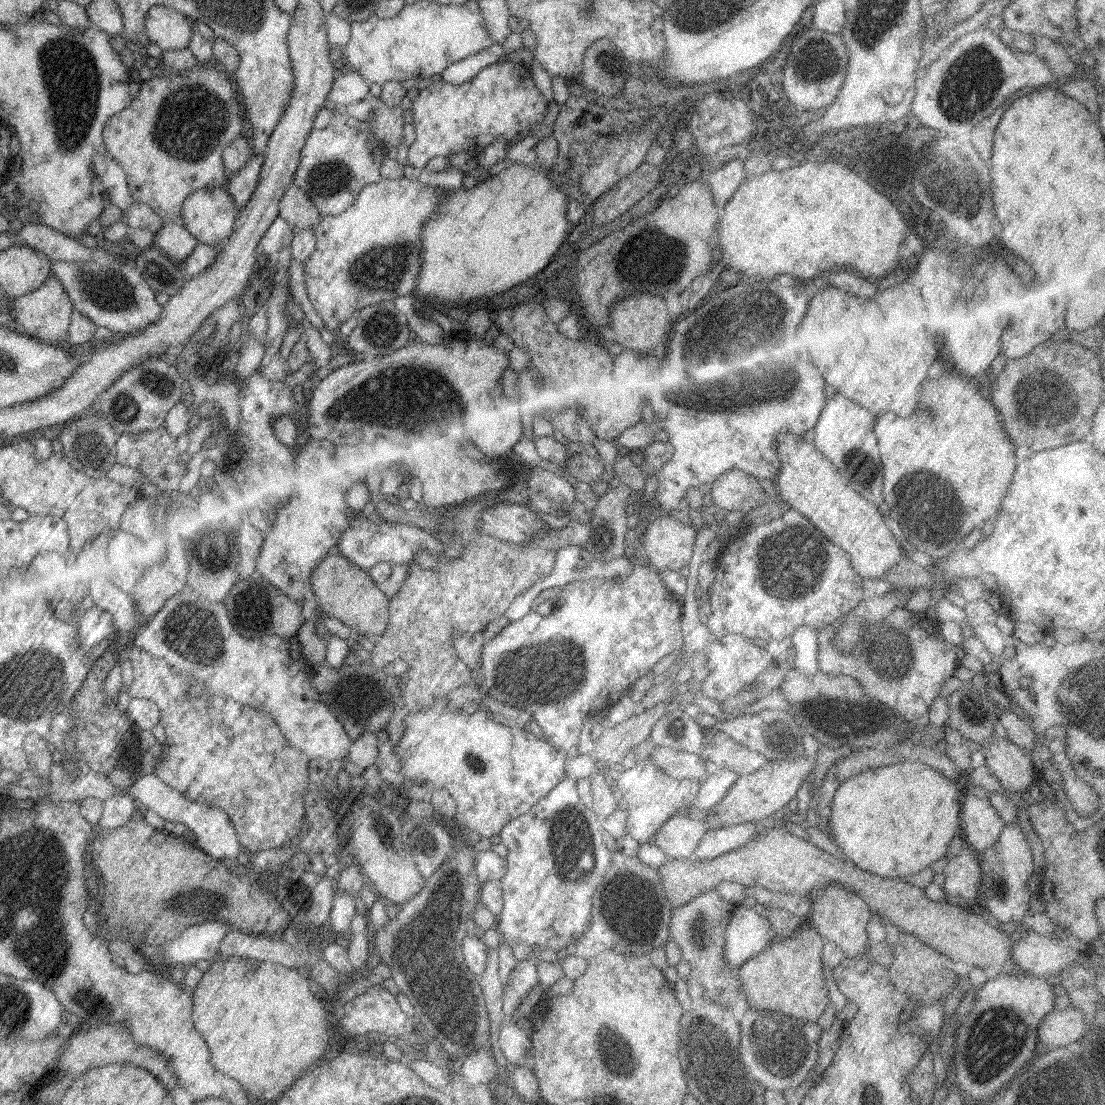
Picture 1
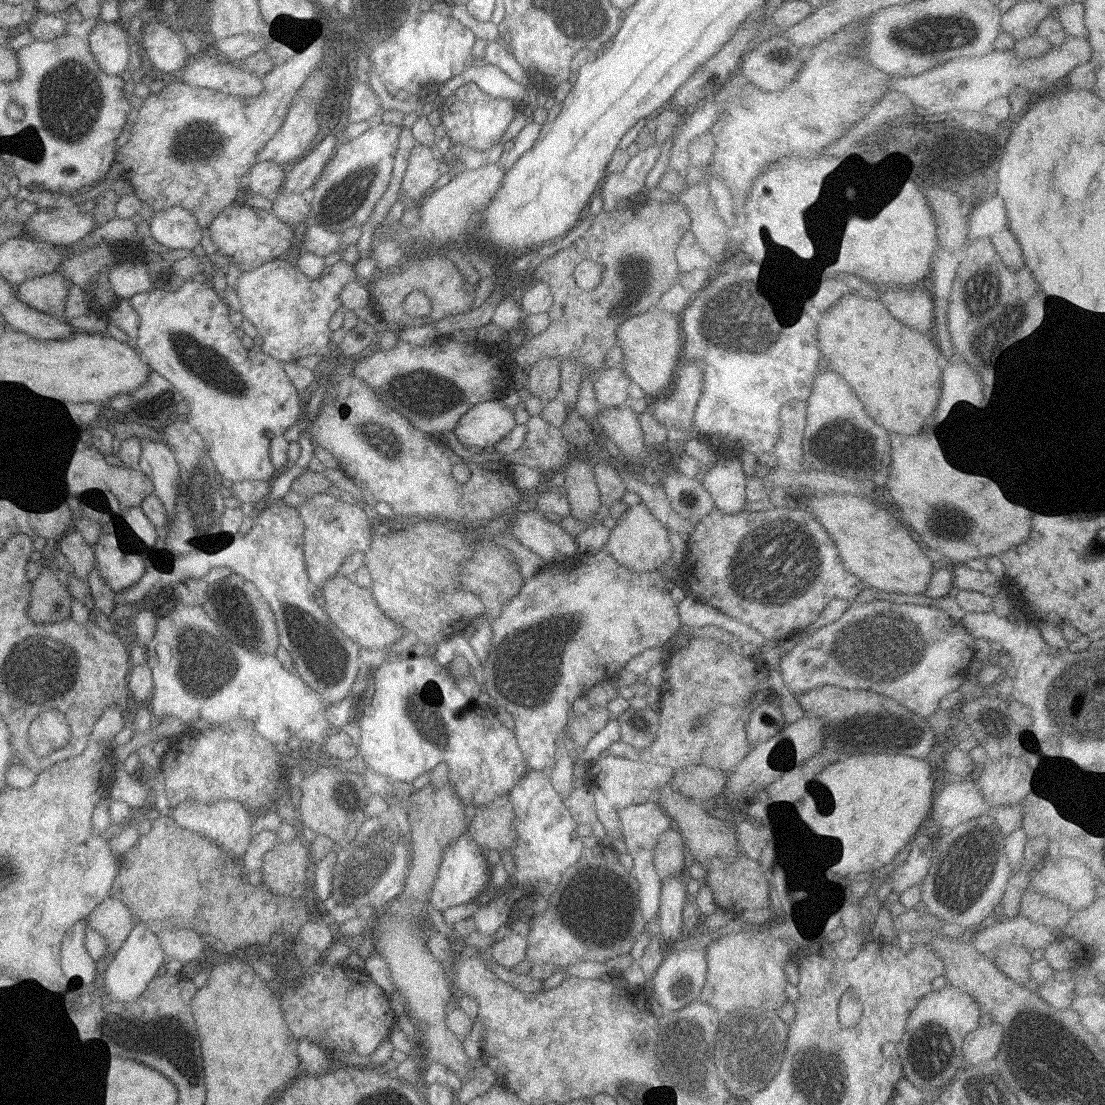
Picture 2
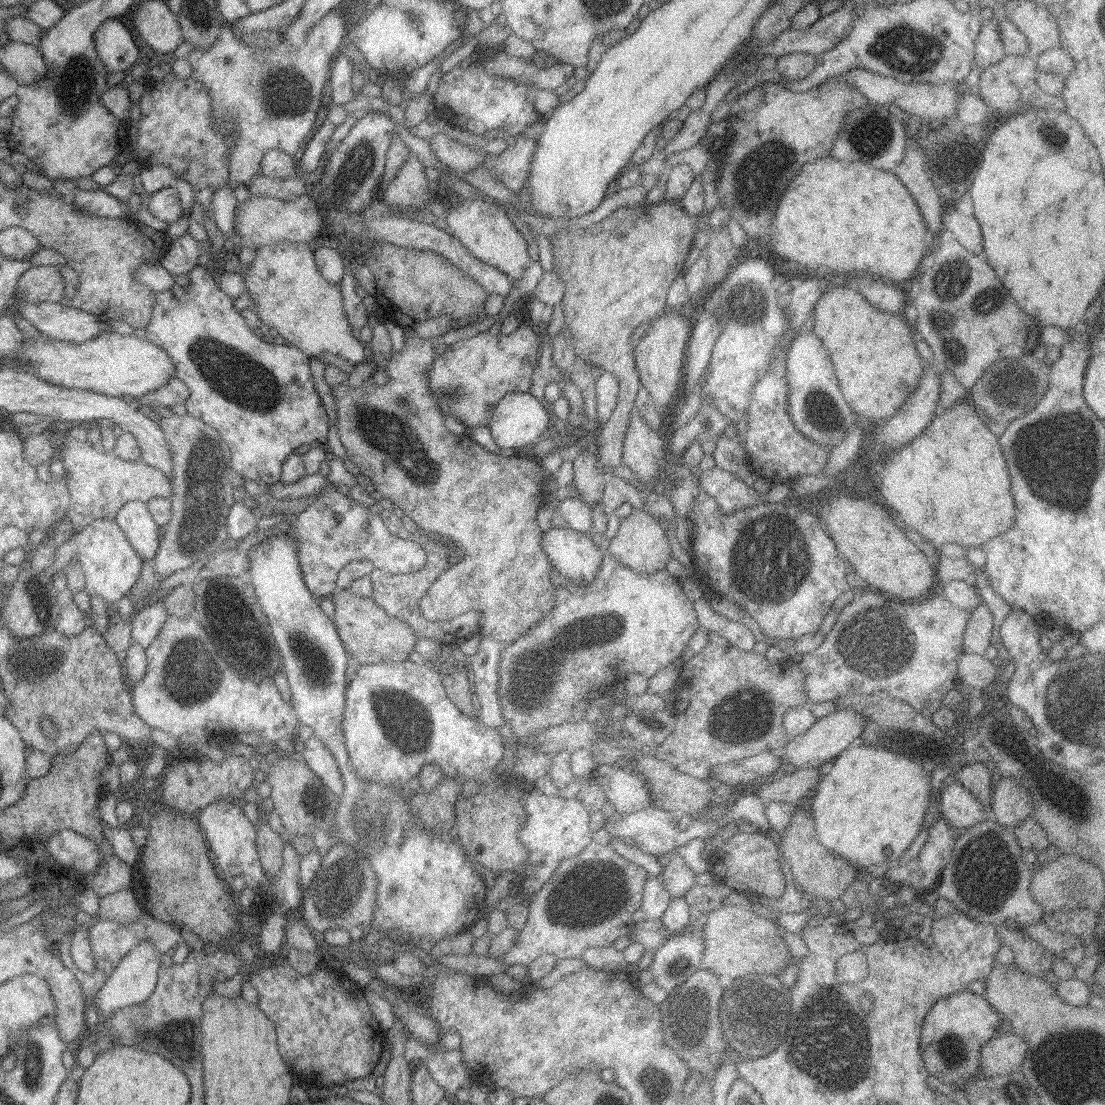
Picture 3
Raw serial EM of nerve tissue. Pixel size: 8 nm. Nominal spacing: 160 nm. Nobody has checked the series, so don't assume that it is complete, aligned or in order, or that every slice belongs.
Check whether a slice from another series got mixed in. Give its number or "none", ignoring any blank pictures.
none

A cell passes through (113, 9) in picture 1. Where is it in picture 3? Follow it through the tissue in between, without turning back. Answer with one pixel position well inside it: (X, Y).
(114, 42)

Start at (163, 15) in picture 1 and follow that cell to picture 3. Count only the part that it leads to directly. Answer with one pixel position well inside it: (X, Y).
(156, 24)

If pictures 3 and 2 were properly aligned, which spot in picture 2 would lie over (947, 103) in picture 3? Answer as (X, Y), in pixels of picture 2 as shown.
(966, 91)

